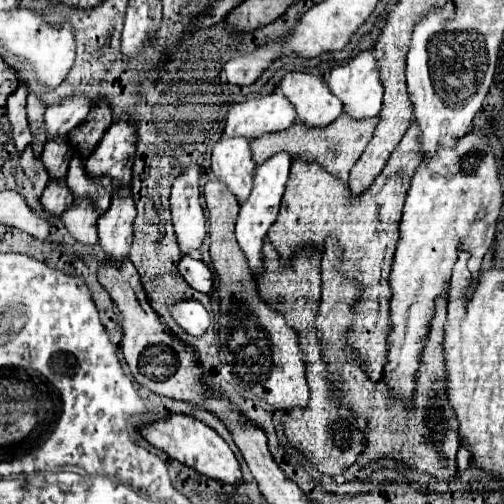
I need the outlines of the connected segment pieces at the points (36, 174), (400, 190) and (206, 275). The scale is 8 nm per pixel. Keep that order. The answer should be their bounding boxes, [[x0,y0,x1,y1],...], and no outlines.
[[20,147,50,197],[268,123,422,381],[178,257,212,293]]

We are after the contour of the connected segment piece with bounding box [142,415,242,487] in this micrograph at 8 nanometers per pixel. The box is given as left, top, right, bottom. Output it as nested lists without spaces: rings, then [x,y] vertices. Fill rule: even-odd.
[[[172,415],[172,417],[166,417],[162,421],[156,421],[152,425],[146,425],[142,429],[142,435],[144,435],[144,439],[150,445],[154,445],[156,449],[164,451],[168,457],[180,461],[186,467],[196,469],[198,473],[202,473],[202,475],[206,475],[210,479],[222,481],[222,483],[232,485],[232,487],[236,487],[236,485],[242,483],[240,463],[234,457],[234,453],[228,447],[228,443],[212,427],[204,425],[202,421],[198,421],[194,417],[188,417],[188,415]]]

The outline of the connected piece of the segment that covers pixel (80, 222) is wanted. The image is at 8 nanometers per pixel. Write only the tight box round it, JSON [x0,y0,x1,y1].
[62,199,98,247]

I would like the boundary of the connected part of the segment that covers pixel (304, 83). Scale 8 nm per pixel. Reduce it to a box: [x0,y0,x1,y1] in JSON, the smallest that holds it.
[280,71,344,127]

